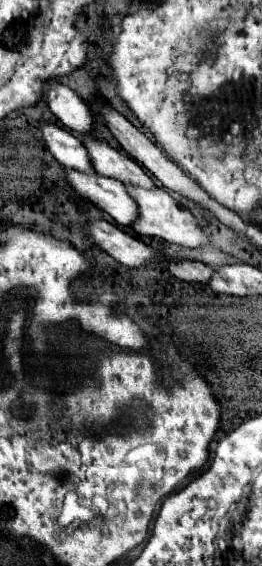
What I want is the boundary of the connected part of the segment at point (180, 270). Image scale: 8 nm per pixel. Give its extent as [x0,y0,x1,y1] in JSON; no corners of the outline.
[170,261,214,283]

